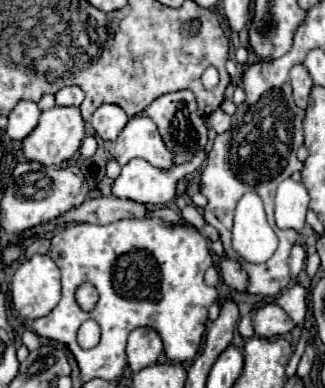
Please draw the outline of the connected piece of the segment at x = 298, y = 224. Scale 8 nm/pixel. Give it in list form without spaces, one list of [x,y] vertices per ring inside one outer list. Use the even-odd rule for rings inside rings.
[[[286,179],[278,185],[276,199],[274,199],[274,217],[280,229],[294,229],[300,231],[306,223],[306,209],[308,209],[308,191],[300,181]]]

